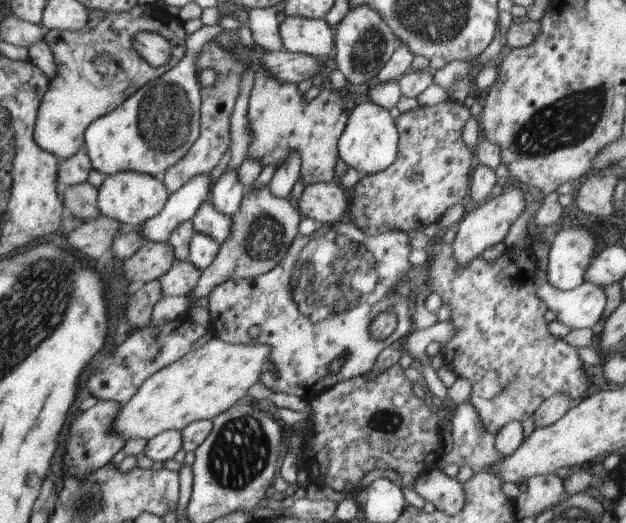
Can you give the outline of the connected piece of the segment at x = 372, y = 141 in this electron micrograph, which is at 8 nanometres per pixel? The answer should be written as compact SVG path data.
M372 101L358 104L339 138L339 158L363 176L386 170L398 156L399 132L390 111Z

